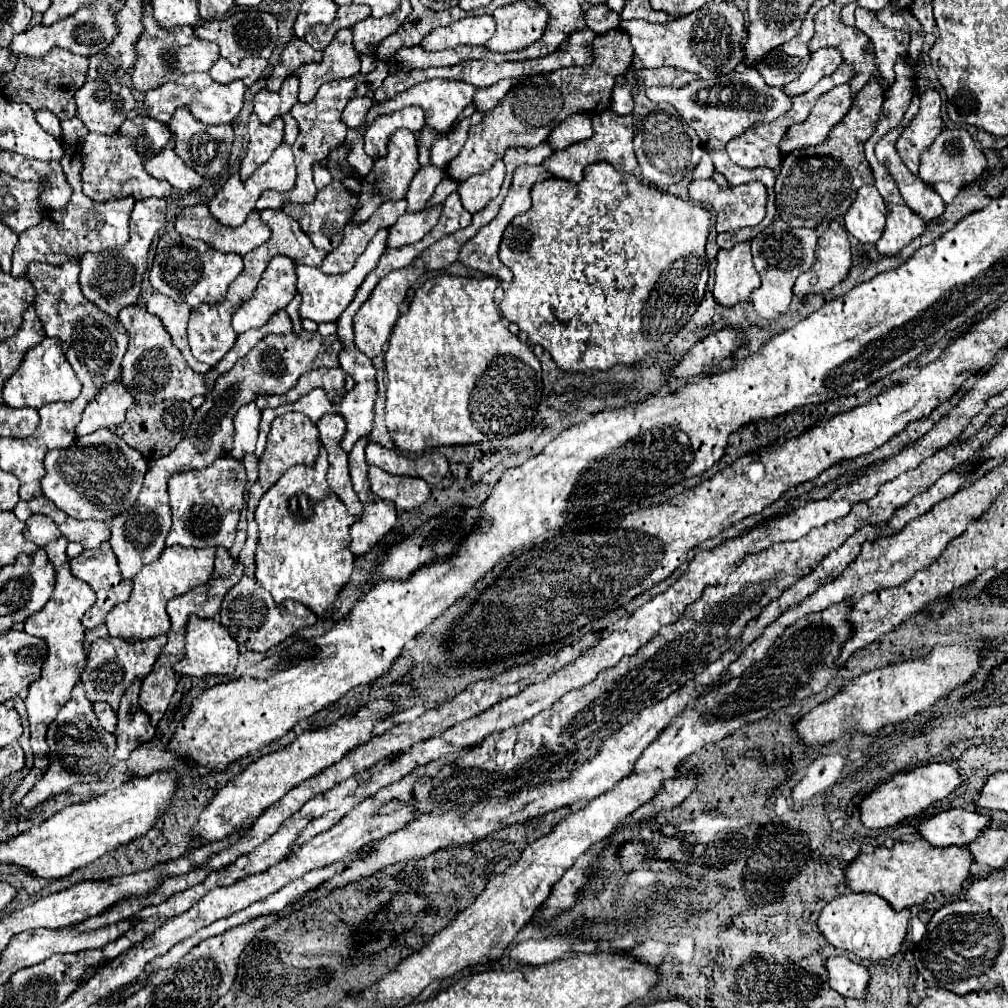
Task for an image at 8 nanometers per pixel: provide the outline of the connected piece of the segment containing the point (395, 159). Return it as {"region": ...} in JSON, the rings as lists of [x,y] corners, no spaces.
{"region":[[[398,131],[392,135],[390,143],[388,143],[388,155],[380,161],[374,163],[374,169],[362,179],[362,193],[360,193],[360,201],[358,201],[358,211],[354,213],[356,221],[362,223],[366,221],[376,209],[378,205],[382,205],[384,201],[396,201],[402,199],[412,175],[416,173],[416,169],[420,167],[418,163],[418,147],[416,147],[416,137],[410,131]]]}

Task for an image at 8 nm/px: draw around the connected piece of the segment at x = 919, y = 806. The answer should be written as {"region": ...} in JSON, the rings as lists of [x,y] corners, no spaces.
{"region":[[[930,763],[930,765],[924,765],[924,767],[916,767],[910,773],[898,773],[892,781],[882,783],[878,789],[874,789],[862,801],[862,805],[860,805],[862,823],[868,829],[896,827],[904,819],[922,815],[930,805],[946,799],[950,793],[954,793],[962,785],[964,785],[964,777],[958,773],[956,767],[952,767],[948,763]]]}

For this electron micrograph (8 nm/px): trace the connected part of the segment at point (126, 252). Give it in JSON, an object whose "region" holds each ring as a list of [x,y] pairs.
{"region":[[[142,199],[136,201],[134,211],[130,215],[130,239],[122,249],[102,251],[102,253],[86,253],[80,261],[80,287],[82,295],[98,305],[110,317],[118,317],[118,311],[126,305],[136,303],[140,295],[140,283],[144,279],[144,271],[148,267],[148,249],[152,239],[166,223],[166,201],[164,199]]]}

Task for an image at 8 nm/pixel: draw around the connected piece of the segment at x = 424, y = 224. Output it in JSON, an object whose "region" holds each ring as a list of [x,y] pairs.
{"region":[[[442,203],[412,215],[404,213],[404,217],[400,217],[396,225],[390,227],[388,247],[402,247],[402,245],[412,245],[420,241],[436,225],[436,221],[440,219],[440,213],[442,213]]]}

